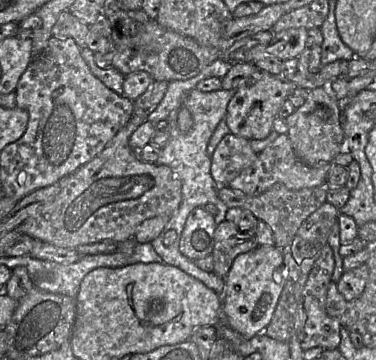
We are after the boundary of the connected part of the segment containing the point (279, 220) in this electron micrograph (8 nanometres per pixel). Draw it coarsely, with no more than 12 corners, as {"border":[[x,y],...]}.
{"border":[[276,183],[249,196],[226,186],[228,208],[246,209],[272,230],[275,246],[291,243],[326,202],[327,183],[290,190]]}

